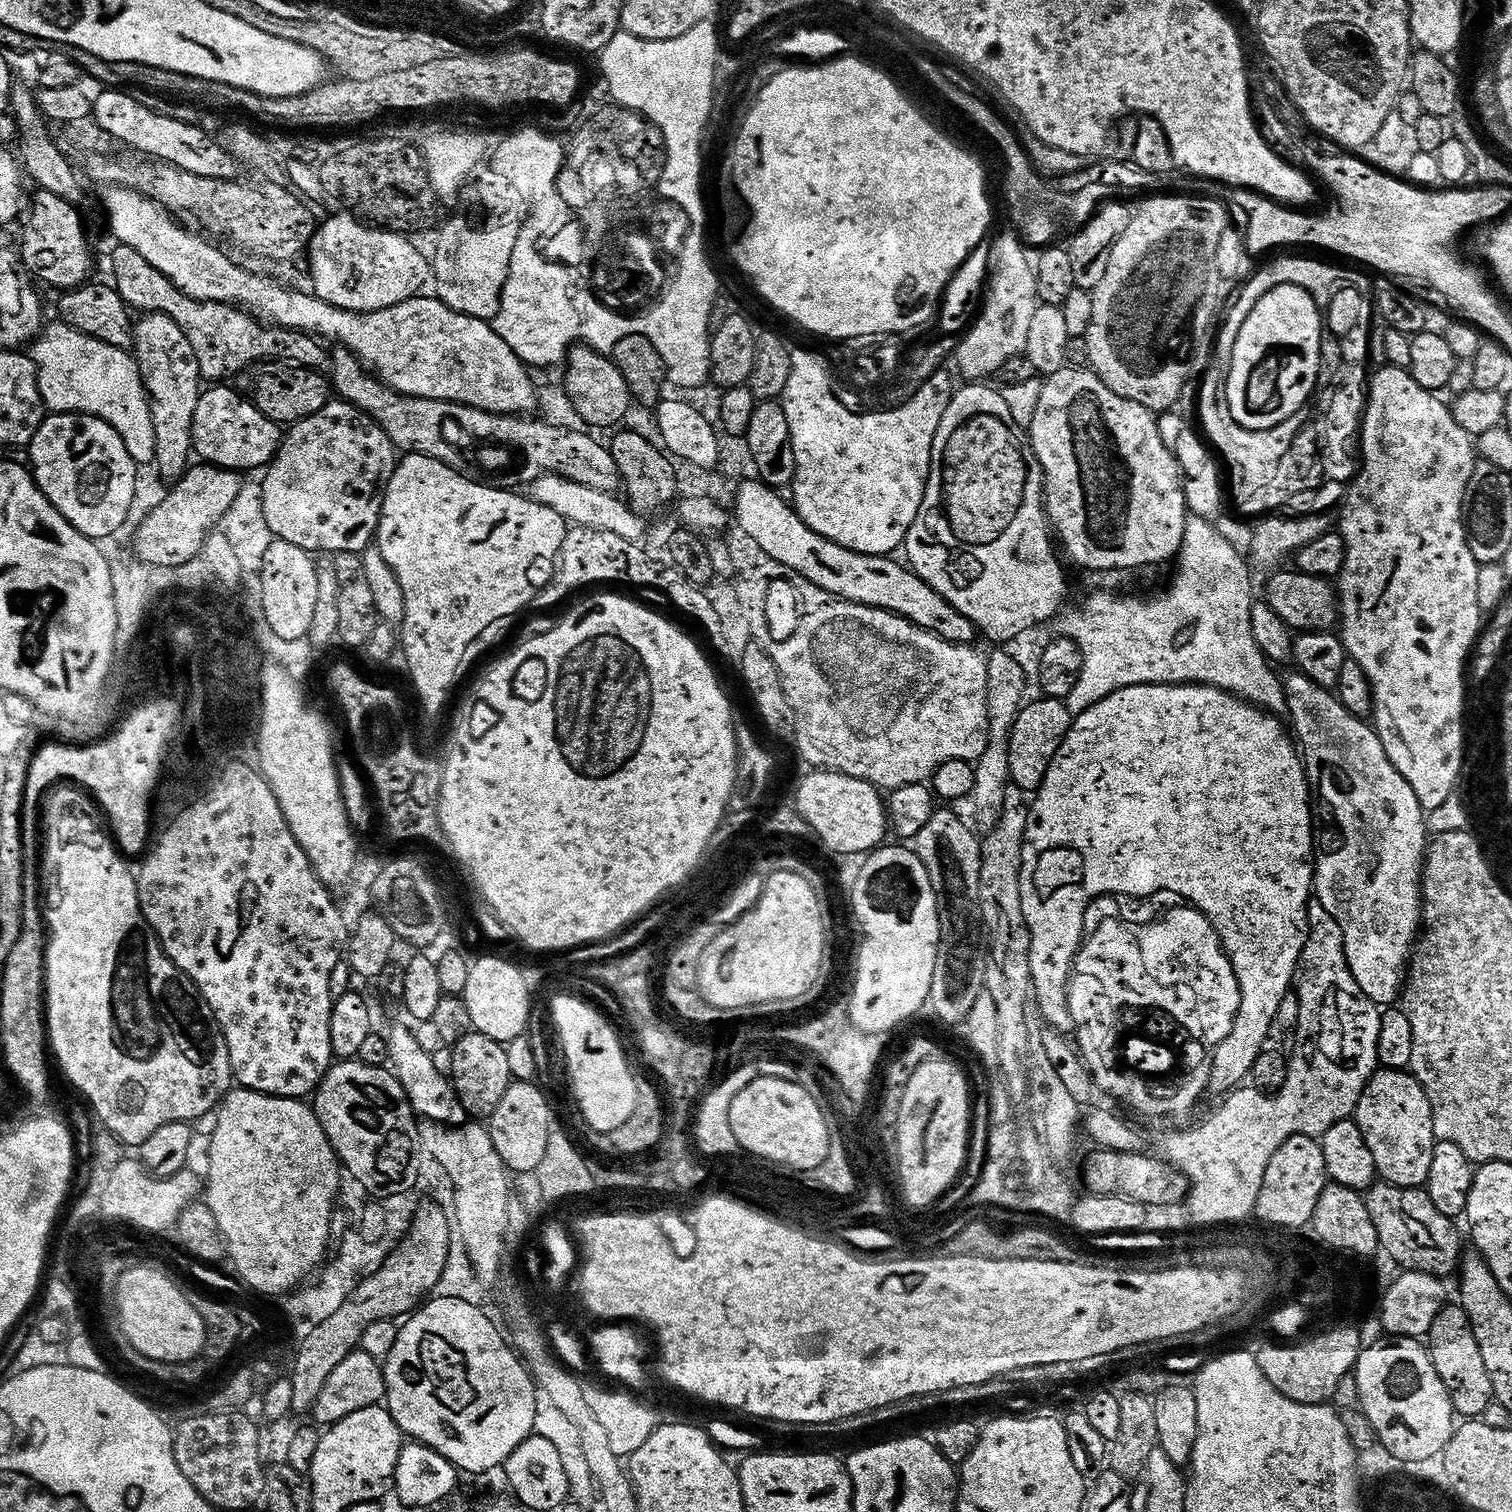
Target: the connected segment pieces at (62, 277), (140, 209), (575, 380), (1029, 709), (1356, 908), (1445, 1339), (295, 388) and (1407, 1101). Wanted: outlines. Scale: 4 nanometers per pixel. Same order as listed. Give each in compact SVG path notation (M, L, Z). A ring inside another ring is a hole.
M41 189L36 194L22 234L22 261L40 282L42 280L52 288L83 288L90 280L88 275L92 272L92 252L88 249L88 236L84 233L84 220L80 217L81 209L49 191Z
M112 188L104 196L104 208L108 211L108 224L119 243L125 248L133 248L161 272L174 287L195 300L209 300L215 304L239 306L257 320L293 332L315 334L321 341L337 340L337 345L351 352L363 362L389 388L402 396L416 396L419 400L441 400L447 404L464 404L467 408L477 408L493 412L499 416L519 416L537 411L537 390L528 377L529 369L524 361L516 356L499 337L493 325L487 320L479 320L453 308L447 308L444 301L427 294L413 296L398 306L390 306L377 312L347 312L326 303L315 294L291 292L280 284L275 284L268 276L247 272L239 268L224 252L219 252L203 235L195 231L187 232L181 221L167 212L158 202L129 188Z
M580 346L567 357L566 367L568 373L562 378L562 384L572 397L574 409L593 428L612 430L615 424L620 424L628 416L628 411L634 408L634 399L631 390L627 386L626 378L619 372L618 366L607 355L596 352L594 349Z
M1039 698L1031 704L1025 703L1017 715L1017 720L1013 724L1012 737L1009 738L1009 760L1011 783L1020 788L1025 794L1035 793L1046 778L1066 734L1072 729L1073 713L1069 705L1063 699Z
M1297 674L1286 680L1286 691L1287 711L1296 723L1295 739L1302 749L1307 767L1316 768L1316 776L1320 779L1318 812L1328 819L1324 824L1325 836L1321 840L1319 837L1314 852L1315 899L1320 900L1322 906L1330 910L1338 926L1342 926L1348 968L1358 986L1362 986L1364 993L1376 1005L1395 1005L1392 1003L1401 999L1406 984L1406 969L1422 928L1422 881L1424 861L1430 847L1428 824L1424 821L1426 813L1410 782L1406 782L1406 778L1402 778L1390 762L1380 734L1371 723L1355 716L1340 698L1332 697L1329 689L1320 688L1306 675Z
M1459 1305L1446 1307L1428 1335L1428 1348L1459 1417L1476 1420L1483 1417L1495 1401L1492 1376L1489 1374L1476 1331L1472 1329L1468 1312Z
M257 362L251 365L250 370L241 371L236 378L235 387L244 394L250 394L248 392L260 384L260 412L279 426L297 424L299 420L318 414L318 410L330 403L330 384L321 373L304 371L287 362Z
M1380 1070L1364 1089L1354 1119L1374 1154L1377 1173L1395 1188L1423 1189L1429 1183L1438 1143L1432 1103L1416 1077L1404 1070Z

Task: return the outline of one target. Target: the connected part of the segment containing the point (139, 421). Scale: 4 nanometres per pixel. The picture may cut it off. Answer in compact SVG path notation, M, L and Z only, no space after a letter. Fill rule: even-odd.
M55 323L38 336L30 350L31 358L36 364L39 392L45 409L52 414L86 414L98 417L121 434L126 449L137 465L155 461L157 438L154 435L153 414L135 357L129 351L88 337L66 323Z

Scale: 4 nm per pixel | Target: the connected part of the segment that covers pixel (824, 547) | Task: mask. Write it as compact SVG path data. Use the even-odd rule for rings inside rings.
M756 478L742 483L736 496L735 523L737 520L741 530L768 555L765 557L769 561L802 574L802 578L814 582L814 586L826 590L826 594L846 602L892 612L951 644L971 645L974 642L972 640L978 636L976 625L960 611L954 610L911 567L903 563L900 565L896 558L858 554L823 540L817 532L810 530L810 526L806 526L806 522L802 522L800 515L786 500L784 502L779 491Z

